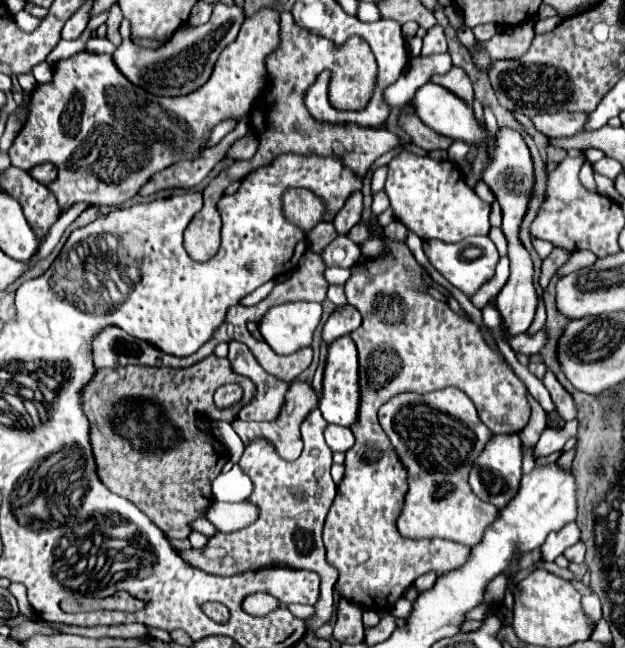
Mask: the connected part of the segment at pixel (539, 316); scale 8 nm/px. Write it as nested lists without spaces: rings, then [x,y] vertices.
[[[544,300],[538,302],[538,308],[531,326],[528,329],[530,335],[537,333],[546,322],[546,309],[544,305]]]

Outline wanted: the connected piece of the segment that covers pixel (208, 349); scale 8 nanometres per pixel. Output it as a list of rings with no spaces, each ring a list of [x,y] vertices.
[[[106,326],[106,330],[100,330],[100,334],[96,334],[96,340],[92,340],[92,358],[94,358],[94,366],[96,368],[116,368],[116,366],[128,366],[128,364],[140,364],[140,366],[172,366],[172,368],[186,368],[196,364],[198,360],[203,360],[204,356],[213,354],[217,342],[210,339],[205,343],[198,352],[194,352],[192,356],[186,358],[178,358],[178,356],[170,356],[160,352],[158,348],[150,346],[144,340],[136,340],[132,336],[128,336],[124,330],[116,328],[116,326]]]

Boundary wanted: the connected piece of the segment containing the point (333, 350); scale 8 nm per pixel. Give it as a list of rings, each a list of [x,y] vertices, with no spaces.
[[[350,336],[338,338],[336,342],[328,344],[326,354],[326,366],[322,376],[322,396],[318,400],[318,408],[322,412],[322,418],[330,424],[350,426],[356,422],[358,416],[358,404],[360,404],[360,388],[358,388],[358,352]]]

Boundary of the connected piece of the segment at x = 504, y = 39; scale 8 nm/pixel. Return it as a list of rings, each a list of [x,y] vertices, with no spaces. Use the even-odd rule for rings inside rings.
[[[526,20],[526,22],[518,24],[514,28],[512,36],[496,34],[490,42],[484,42],[480,46],[484,46],[494,60],[512,60],[512,58],[518,58],[524,52],[528,52],[530,44],[532,44],[534,28],[532,28],[530,22],[534,24],[534,20]]]

